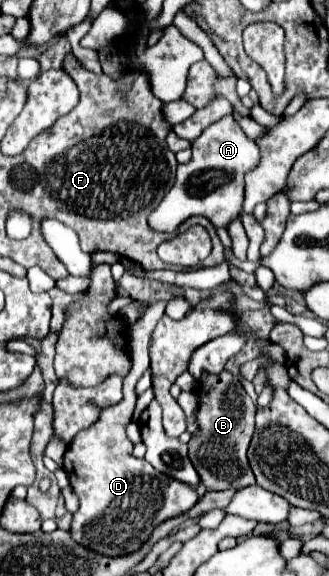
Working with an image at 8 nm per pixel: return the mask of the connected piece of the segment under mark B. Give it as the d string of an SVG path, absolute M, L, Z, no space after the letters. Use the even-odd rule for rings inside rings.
M222 371L220 375L204 375L194 391L200 397L200 411L198 411L200 433L190 439L188 449L190 449L190 461L200 475L200 481L208 491L224 491L230 487L242 489L254 485L254 473L246 457L254 433L254 415L256 415L254 401L248 397L238 377L230 375L228 371ZM220 465L222 465L222 477L220 477Z

